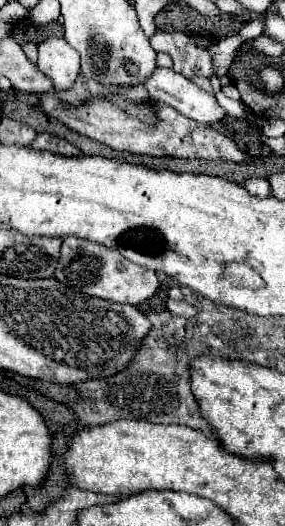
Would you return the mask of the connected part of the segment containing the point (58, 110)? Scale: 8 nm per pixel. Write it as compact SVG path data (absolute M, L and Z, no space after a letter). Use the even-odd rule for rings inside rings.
M54 93L40 95L40 109L46 115L68 125L72 131L86 135L116 151L128 151L128 153L138 153L138 155L150 153L152 157L156 155L156 157L180 157L180 159L224 159L224 161L246 161L248 159L246 153L242 153L230 137L218 133L216 129L210 129L206 125L186 119L184 115L168 107L166 103L156 103L154 107L160 117L158 127L144 125L128 117L124 111L120 111L118 107L110 105L104 99L88 99L78 107L70 107L70 105L64 105Z

